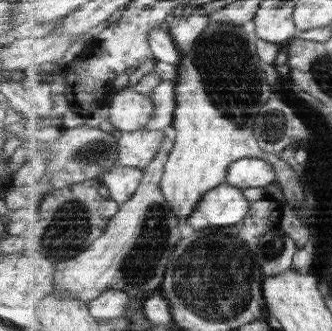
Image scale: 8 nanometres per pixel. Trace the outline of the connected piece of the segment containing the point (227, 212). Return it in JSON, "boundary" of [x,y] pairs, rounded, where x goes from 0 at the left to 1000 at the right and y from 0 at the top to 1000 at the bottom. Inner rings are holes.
{"boundary":[[[678,556],[636,574],[605,610],[602,628],[560,674],[560,692],[630,683],[720,680],[759,644],[765,610],[744,598],[738,574],[702,556]]]}

